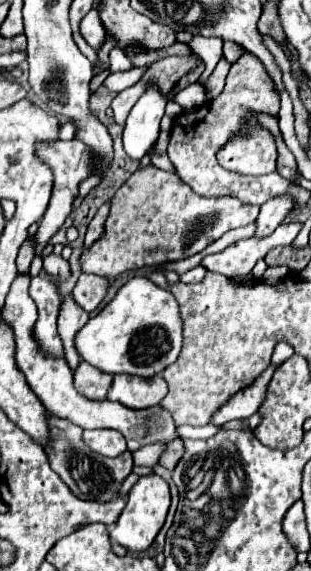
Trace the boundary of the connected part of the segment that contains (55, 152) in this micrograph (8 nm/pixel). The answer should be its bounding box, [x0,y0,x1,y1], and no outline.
[34,139,92,255]

